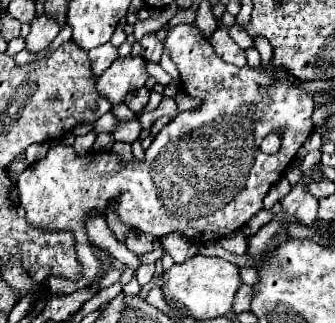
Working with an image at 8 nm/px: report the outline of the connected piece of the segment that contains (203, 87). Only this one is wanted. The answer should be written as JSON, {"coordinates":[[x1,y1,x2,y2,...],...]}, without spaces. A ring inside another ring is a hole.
{"coordinates":[[178,25,178,27,174,27,174,29,168,33,164,45,168,47,170,57,172,57,172,61,176,63,176,67,178,67,178,71,180,71,184,91,186,91,188,95,192,95,192,97,204,99,204,103,202,103,202,107,198,107,198,109,190,109,190,111,180,113,180,115,178,115,176,119,172,119,166,127,162,127,162,131,154,137,152,145,146,149,144,161,132,159,130,163,124,163,122,157,116,155,116,153,112,153,112,151,92,151,92,153,88,153,86,157,80,157,80,155,74,151,72,145,58,143,58,145,50,147,50,151,48,151,48,155,46,155,44,159,32,163,32,165,18,177,18,181,16,181,18,193,20,193,20,205,26,209,26,219,28,219,28,223,32,223,32,225,36,225,36,227,42,227,42,229,46,229,46,231,64,231,64,229,70,229,70,231,74,233,74,237,76,237,78,261,82,263,82,279,78,279,78,281,64,281,62,277,50,277,48,283,46,283,46,285,48,285,48,289,46,289,48,293,60,293,60,295,64,295,64,293,74,293,74,291,78,291,78,289,90,287,90,285,94,283,94,279,98,277,98,273,102,273,104,261,102,261,102,259,98,261,98,257,96,257,96,253,94,253,94,251,96,251,96,245,94,245,94,243,88,239,88,235,86,235,86,219,88,219,88,215,92,215,92,213,104,215,106,209,108,209,108,203,114,203,114,205,116,205,114,209,116,209,116,213,118,213,118,219,120,219,124,225,128,225,128,227,132,227,132,229,136,229,136,231,140,231,140,233,152,235,152,237,156,237,156,239,160,239,160,237,164,237,164,235,168,235,168,233,172,233,172,231,180,231,182,235,186,235,188,239,192,239,192,241,196,241,196,243,218,241,218,239,226,237,228,233,238,231,252,215,256,215,256,213,262,209,262,199,264,199,266,193,270,191,270,187,276,185,276,183,282,179,284,169,292,163,292,159,296,157,298,149,306,143,306,139,308,139,310,133,312,133,312,119,310,119,310,117,312,117,312,109,314,109,312,93,300,89,300,87,296,85,296,79,290,77,288,71,276,69,276,67,272,67,270,71,266,71,266,69,260,69,260,71,258,71,258,69,250,69,250,67,234,67,234,65,228,65,228,63,224,63,222,59,218,59,218,55,214,53,214,49,212,49,208,37,204,37,202,31,196,29,194,25],[276,129,282,129,282,131,284,131,282,147,280,147,278,153,266,155,266,153,260,151,260,143,262,143,262,139,264,139,268,133,272,133,272,131,276,131]]}

